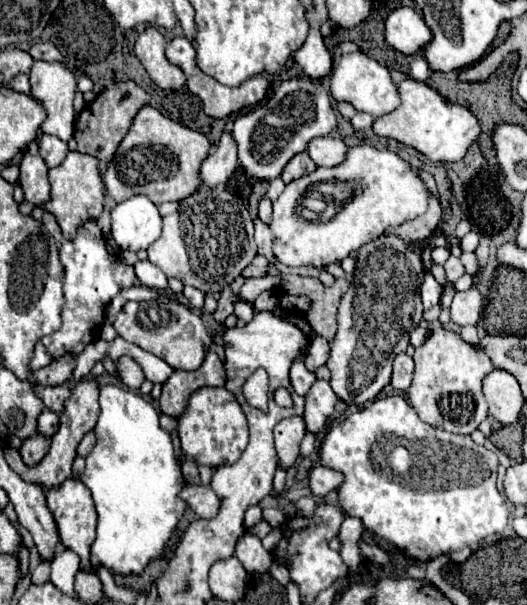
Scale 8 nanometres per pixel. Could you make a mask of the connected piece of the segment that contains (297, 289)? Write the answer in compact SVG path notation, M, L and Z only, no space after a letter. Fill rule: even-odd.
M270 264L268 274L276 274L282 278L282 290L288 294L300 294L312 298L314 306L306 314L306 320L314 328L318 336L324 336L328 342L332 342L336 334L336 312L340 298L348 290L350 280L346 276L340 276L334 280L332 286L324 286L318 278L304 278L294 274L280 274L274 264Z

